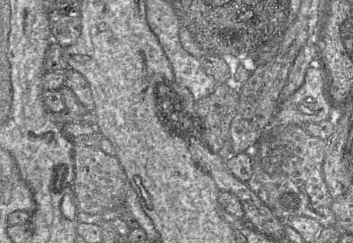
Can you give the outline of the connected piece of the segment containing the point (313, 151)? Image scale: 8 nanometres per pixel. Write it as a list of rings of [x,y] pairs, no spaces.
[[[288,125],[277,134],[261,138],[258,152],[252,156],[253,171],[249,188],[270,208],[279,219],[293,216],[309,216],[322,227],[334,227],[337,223],[332,210],[334,200],[328,191],[322,169],[327,140],[310,135],[300,125]]]

